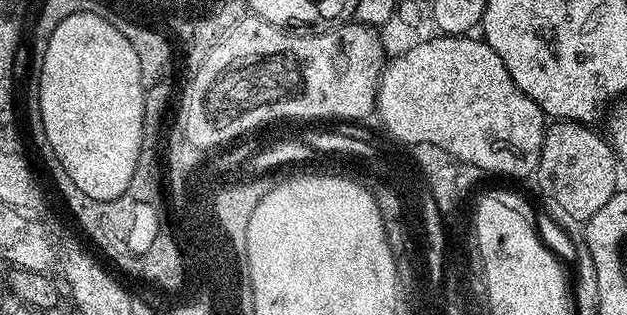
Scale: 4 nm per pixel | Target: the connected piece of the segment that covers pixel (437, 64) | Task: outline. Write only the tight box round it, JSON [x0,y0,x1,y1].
[375,34,545,177]

